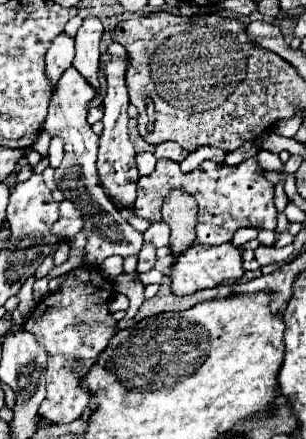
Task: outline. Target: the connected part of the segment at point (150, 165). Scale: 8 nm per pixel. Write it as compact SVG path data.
M142 152L142 154L136 156L136 162L138 162L138 170L140 170L142 176L148 176L148 174L154 172L154 166L156 166L156 158L154 158L154 154L150 154L150 152Z

